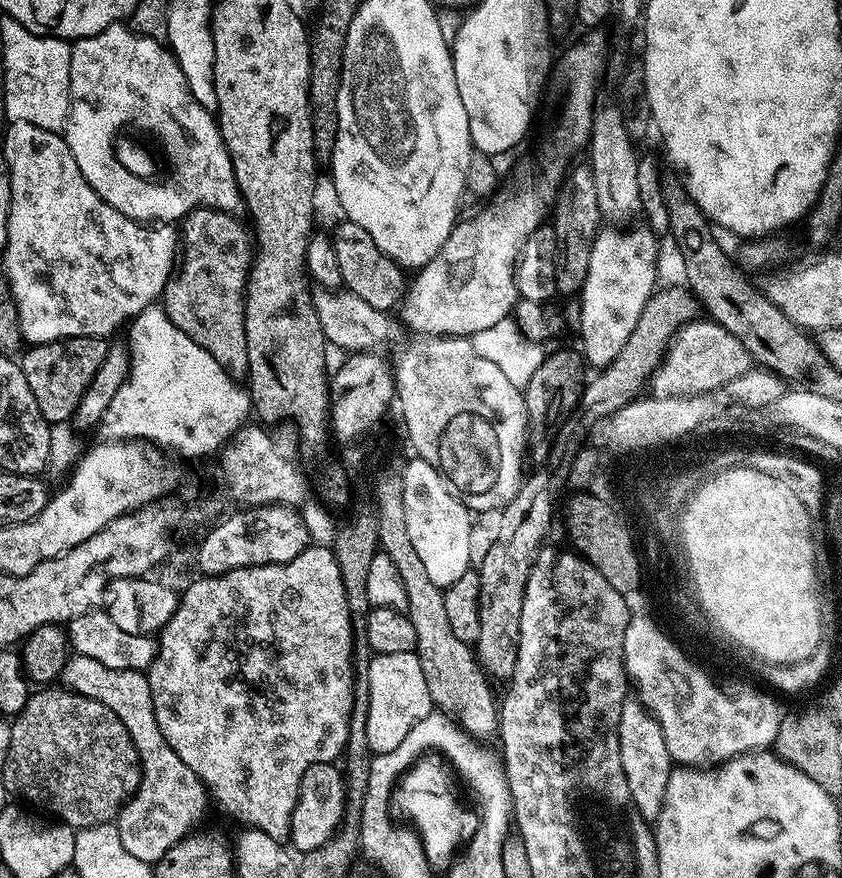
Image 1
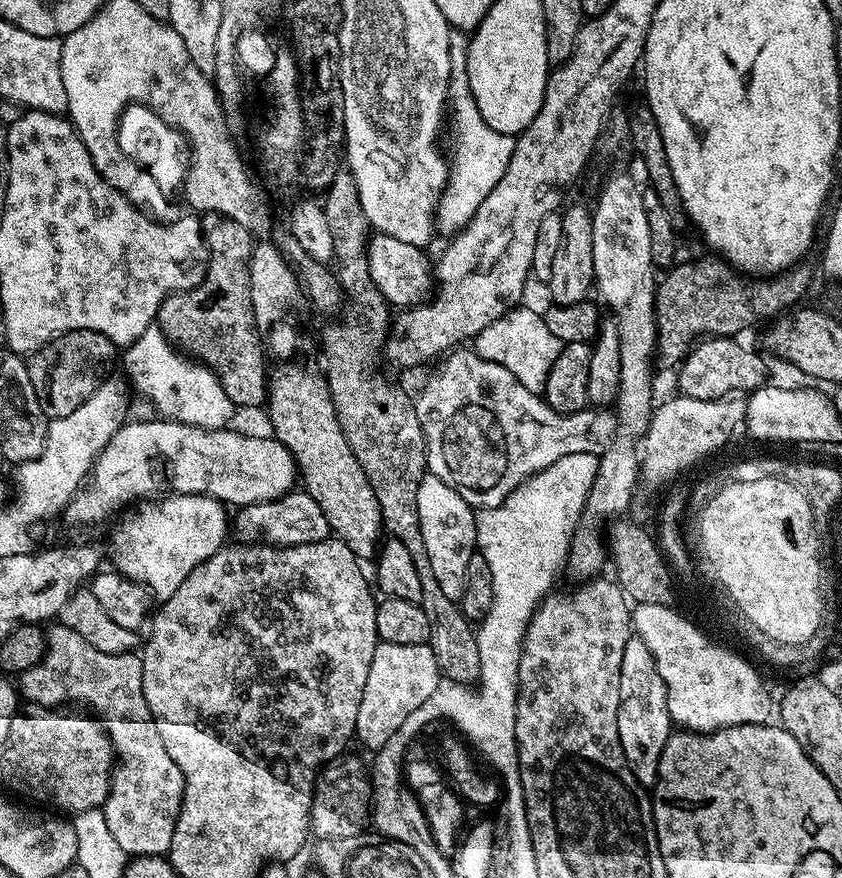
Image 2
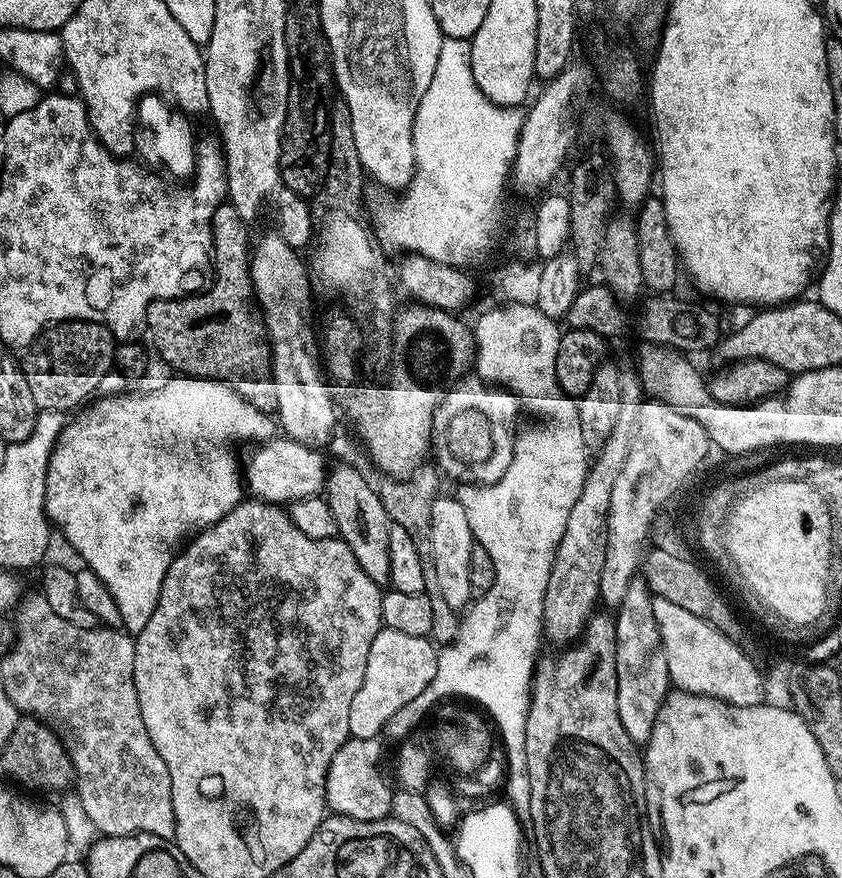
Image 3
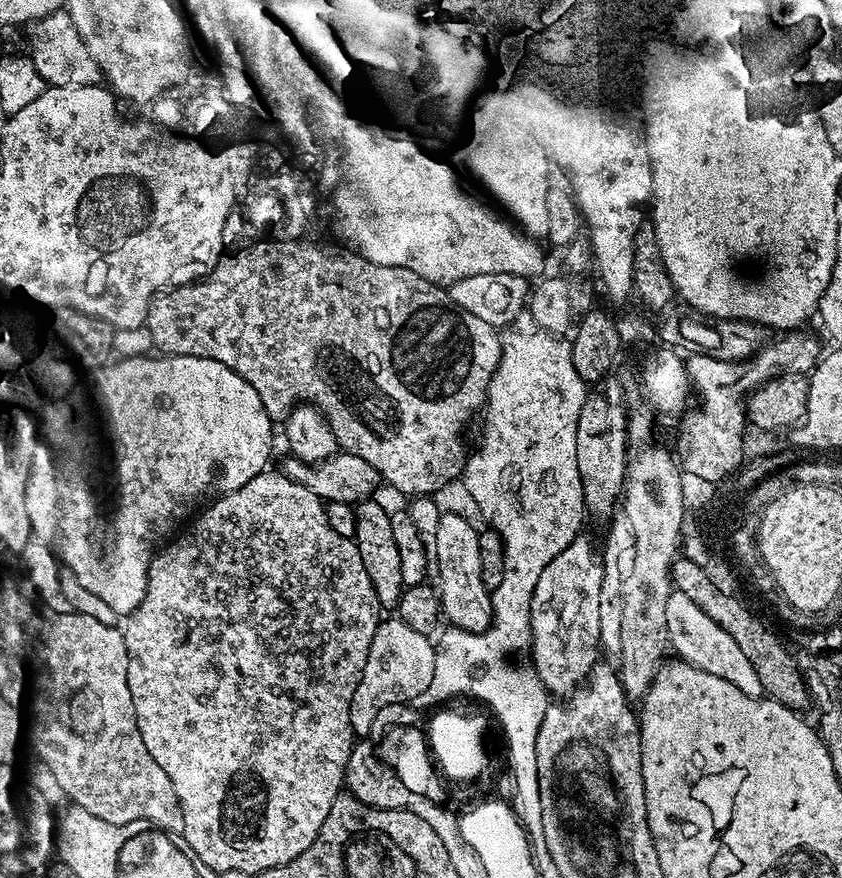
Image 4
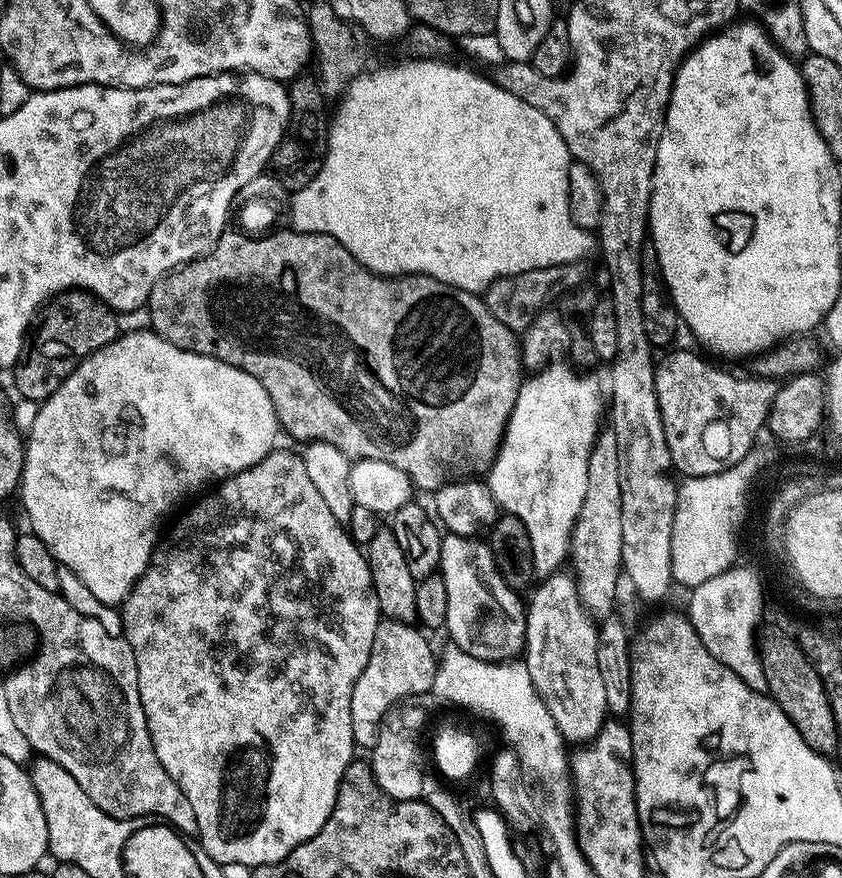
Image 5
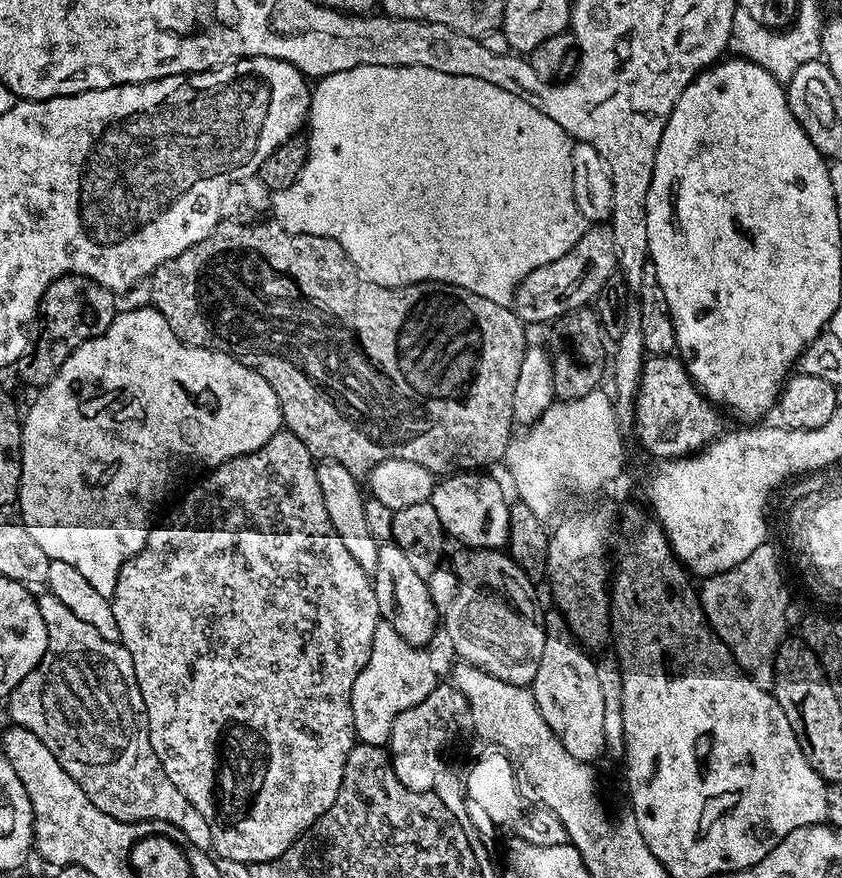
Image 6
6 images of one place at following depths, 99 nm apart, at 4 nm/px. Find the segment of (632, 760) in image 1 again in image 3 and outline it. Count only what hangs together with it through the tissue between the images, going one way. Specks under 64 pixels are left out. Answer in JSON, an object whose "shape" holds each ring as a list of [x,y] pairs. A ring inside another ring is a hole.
{"shape":[[[643,579],[629,582],[626,598],[615,613],[616,622],[616,677],[618,678],[618,718],[626,734],[638,746],[648,743],[654,730],[654,722],[664,699],[670,691],[666,654],[654,618],[653,595]]]}

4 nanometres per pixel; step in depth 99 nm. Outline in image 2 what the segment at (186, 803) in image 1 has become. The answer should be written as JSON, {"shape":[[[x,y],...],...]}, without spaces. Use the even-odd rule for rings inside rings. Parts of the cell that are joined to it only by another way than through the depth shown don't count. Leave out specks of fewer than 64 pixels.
{"shape":[[[57,623],[55,627],[47,629],[48,651],[44,653],[44,659],[19,673],[19,695],[23,699],[25,696],[25,701],[45,706],[64,706],[67,705],[64,704],[66,702],[74,702],[76,704],[73,705],[83,706],[98,714],[118,757],[118,763],[112,769],[112,786],[102,805],[106,825],[118,846],[131,857],[164,856],[172,841],[174,826],[180,813],[184,779],[174,758],[166,754],[166,746],[162,746],[162,734],[158,734],[158,726],[152,719],[150,706],[146,706],[146,694],[142,694],[140,656],[135,651],[108,654],[98,650],[90,642],[81,640],[79,634],[66,625]]]}

